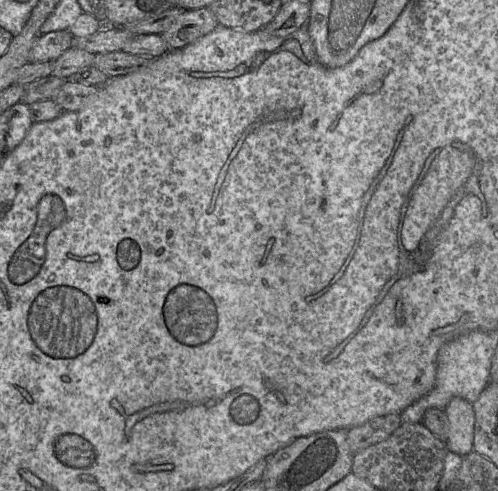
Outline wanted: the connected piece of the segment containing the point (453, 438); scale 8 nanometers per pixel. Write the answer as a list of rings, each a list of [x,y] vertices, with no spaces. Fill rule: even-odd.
[[[453,397],[445,408],[448,420],[447,450],[460,456],[473,451],[475,413],[473,404]]]

